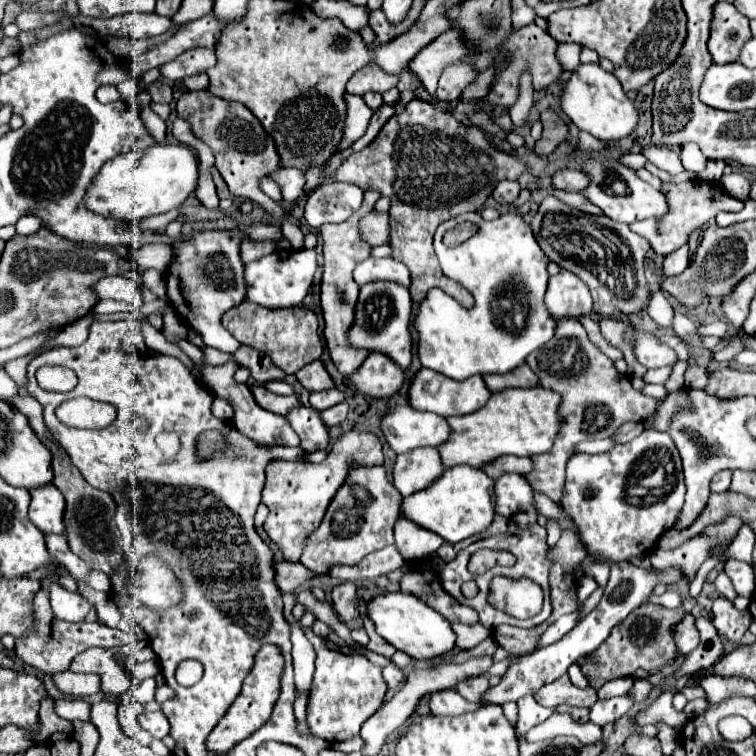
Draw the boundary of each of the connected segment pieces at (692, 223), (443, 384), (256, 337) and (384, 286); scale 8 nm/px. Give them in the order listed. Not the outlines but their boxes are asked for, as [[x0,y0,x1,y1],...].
[[633,180,743,256],[409,368,491,416],[221,300,323,374],[347,280,411,368]]

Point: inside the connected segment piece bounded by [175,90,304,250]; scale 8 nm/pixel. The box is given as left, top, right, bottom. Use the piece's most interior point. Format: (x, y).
(244, 153)

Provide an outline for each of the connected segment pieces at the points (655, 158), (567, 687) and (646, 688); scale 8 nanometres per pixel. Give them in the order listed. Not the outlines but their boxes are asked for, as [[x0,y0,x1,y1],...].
[[641,144,685,176],[535,674,597,708],[629,680,651,702]]

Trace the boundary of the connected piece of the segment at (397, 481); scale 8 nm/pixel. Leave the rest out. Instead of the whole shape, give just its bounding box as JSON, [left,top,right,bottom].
[393,448,443,496]

